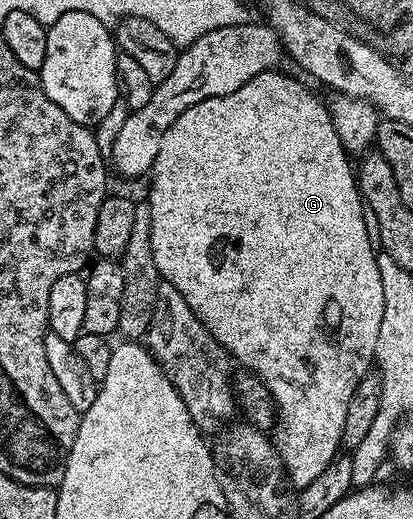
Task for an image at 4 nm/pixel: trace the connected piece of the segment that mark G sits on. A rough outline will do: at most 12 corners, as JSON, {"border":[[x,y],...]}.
{"border":[[277,70],[184,109],[161,278],[342,447],[384,294],[329,106]]}

